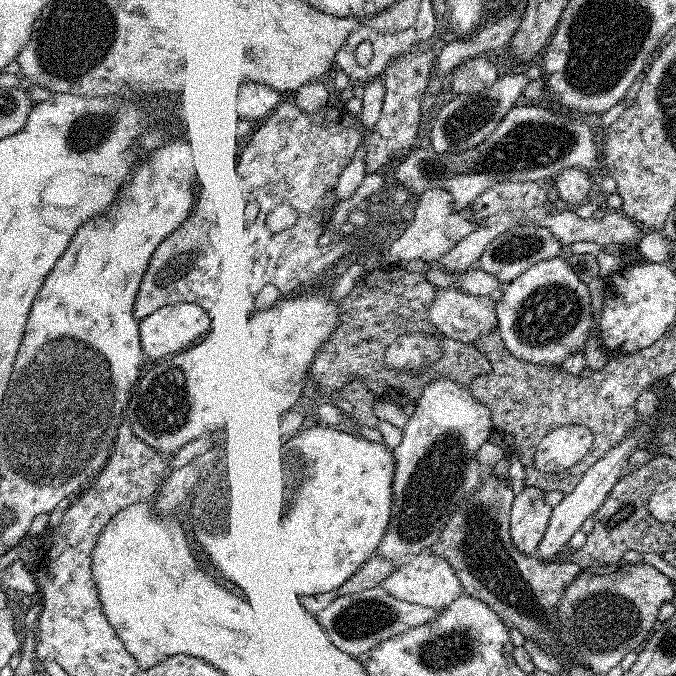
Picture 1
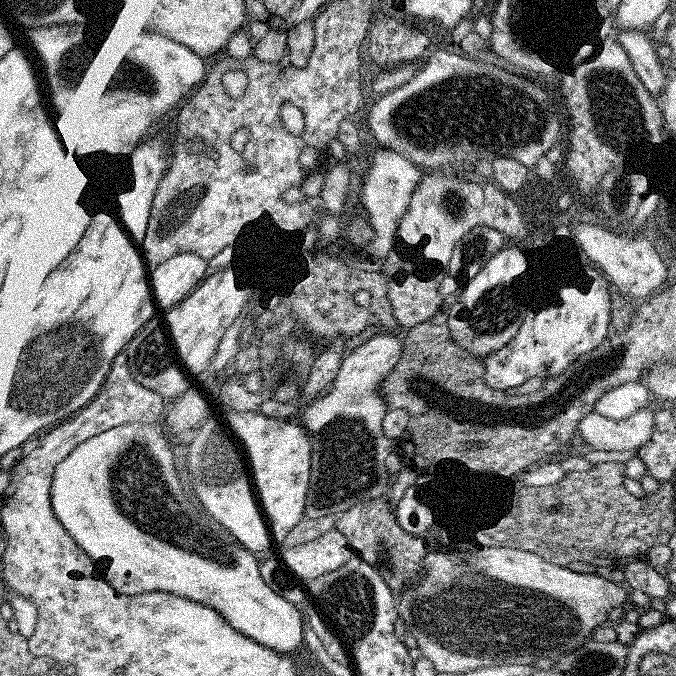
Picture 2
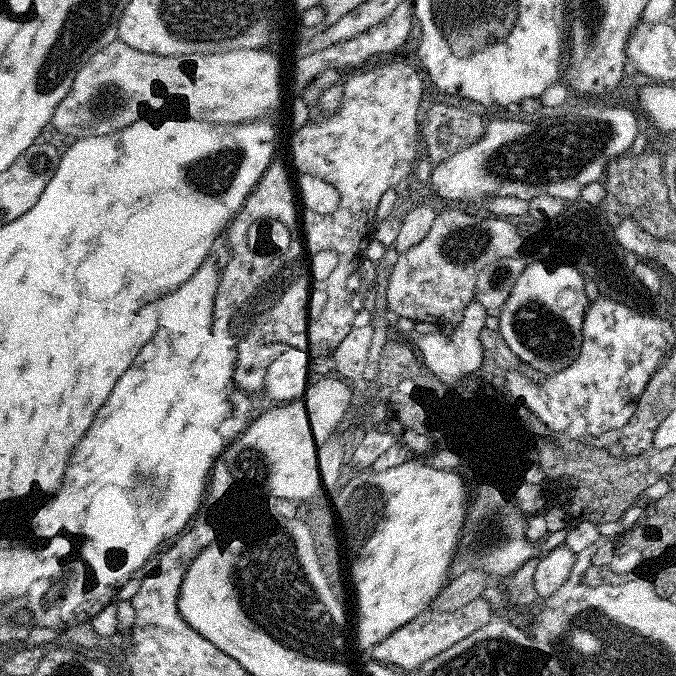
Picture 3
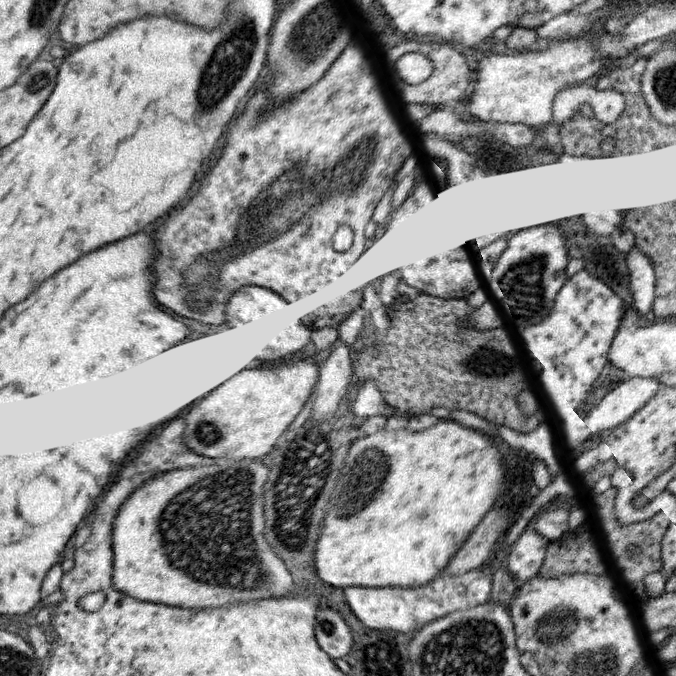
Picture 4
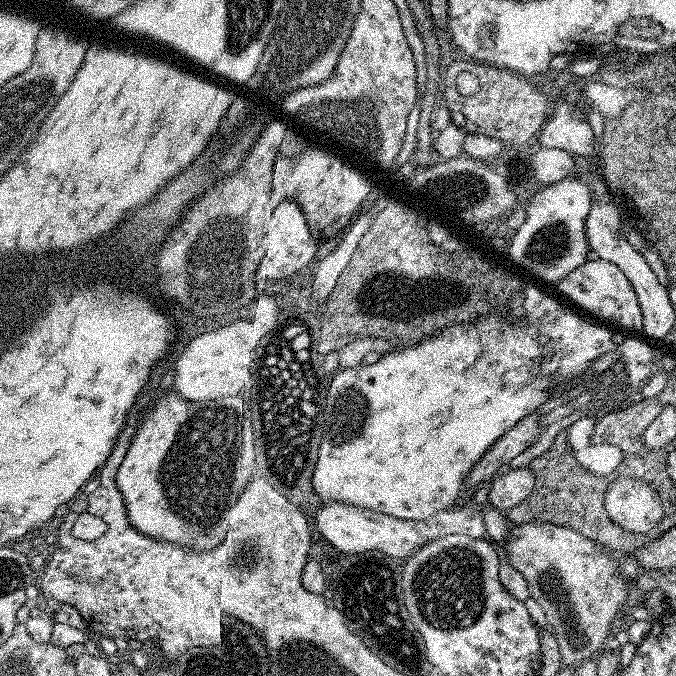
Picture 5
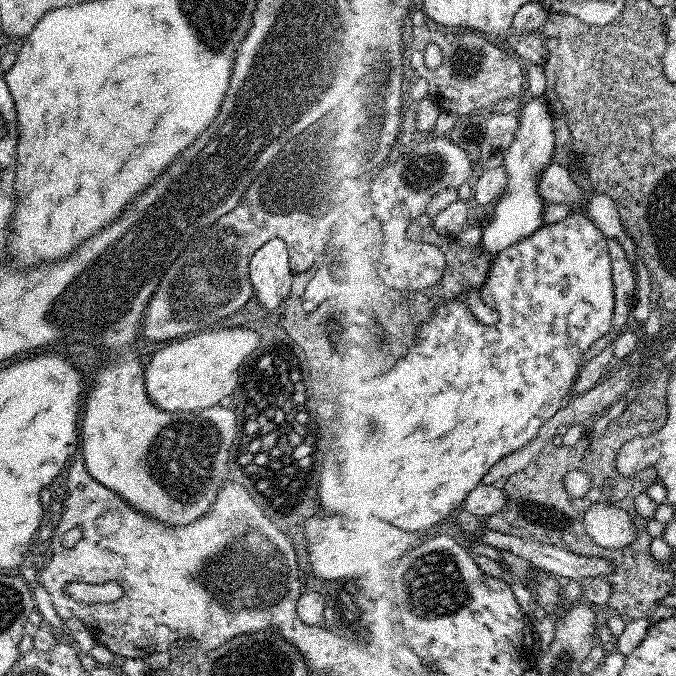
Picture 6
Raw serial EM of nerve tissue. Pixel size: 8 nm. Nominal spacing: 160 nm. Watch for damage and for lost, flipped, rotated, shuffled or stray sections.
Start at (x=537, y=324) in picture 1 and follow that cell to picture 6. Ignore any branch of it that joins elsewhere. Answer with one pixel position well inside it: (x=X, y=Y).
(x=518, y=213)

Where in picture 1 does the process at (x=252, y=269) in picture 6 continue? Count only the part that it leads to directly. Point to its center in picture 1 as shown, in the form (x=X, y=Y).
(x=174, y=327)

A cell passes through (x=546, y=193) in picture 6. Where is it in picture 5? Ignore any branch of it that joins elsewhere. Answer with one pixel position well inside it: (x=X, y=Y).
(x=603, y=226)

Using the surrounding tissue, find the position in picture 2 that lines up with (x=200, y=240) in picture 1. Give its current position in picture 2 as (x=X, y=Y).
(x=185, y=193)

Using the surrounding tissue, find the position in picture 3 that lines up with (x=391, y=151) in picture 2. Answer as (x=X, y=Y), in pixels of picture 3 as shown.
(x=418, y=215)

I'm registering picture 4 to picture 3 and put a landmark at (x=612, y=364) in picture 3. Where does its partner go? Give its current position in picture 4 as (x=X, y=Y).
(x=577, y=336)

